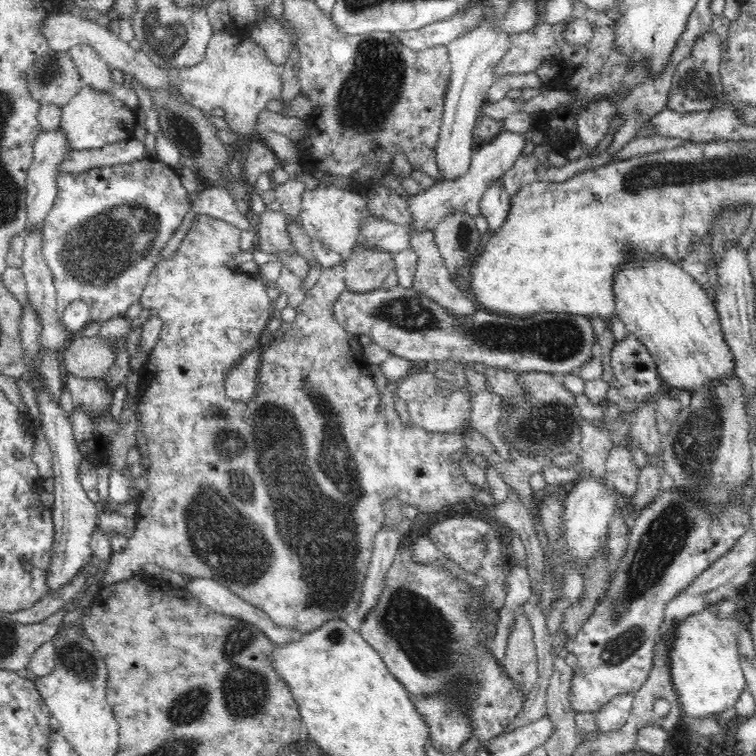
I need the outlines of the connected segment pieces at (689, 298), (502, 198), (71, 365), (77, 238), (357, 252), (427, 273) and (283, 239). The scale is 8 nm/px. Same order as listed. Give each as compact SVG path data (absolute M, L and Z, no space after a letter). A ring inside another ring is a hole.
M633 254L628 256L628 262L624 262L614 276L614 302L617 316L625 324L626 332L633 334L654 359L666 390L698 390L704 384L718 384L735 374L737 365L724 339L715 304L700 284L682 269L680 263L674 264L663 256L648 260L639 260Z
M501 178L490 184L480 200L481 214L489 225L488 234L494 235L506 223L510 212L511 196L504 190Z
M98 334L72 337L62 351L62 368L78 378L102 379L116 360L118 349Z
M146 157L135 163L118 164L112 167L94 168L87 172L74 174L60 174L57 176L58 192L54 204L48 212L48 216L44 218L42 231L42 255L48 263L48 267L54 275L54 286L57 296L56 310L58 318L62 318L64 308L74 302L74 300L84 301L90 309L91 321L103 323L104 321L116 319L117 316L125 314L126 310L138 302L141 302L143 290L146 288L150 273L154 270L154 266L162 257L160 252L164 250L168 241L174 236L178 227L182 224L186 213L189 211L191 203L186 195L186 188L180 182L180 176L174 172L173 168L164 164L157 158Z
M356 244L345 256L342 266L344 267L345 285L350 292L370 292L370 290L381 288L389 272L393 271L393 254Z
M412 230L409 248L418 255L413 289L430 297L438 305L446 308L446 311L454 313L456 317L473 315L476 310L476 304L471 300L471 297L454 285L445 260L442 258L442 253L436 244L434 232L430 230L426 230L426 232Z
M266 209L259 218L260 230L256 243L260 251L266 254L299 254L288 231L289 222L281 209L278 211Z

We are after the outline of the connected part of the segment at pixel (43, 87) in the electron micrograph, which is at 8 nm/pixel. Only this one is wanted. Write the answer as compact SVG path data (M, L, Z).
M48 49L27 68L25 81L28 83L30 97L40 106L44 104L54 104L60 107L68 106L70 100L78 94L83 85L82 77L70 53L52 49Z

